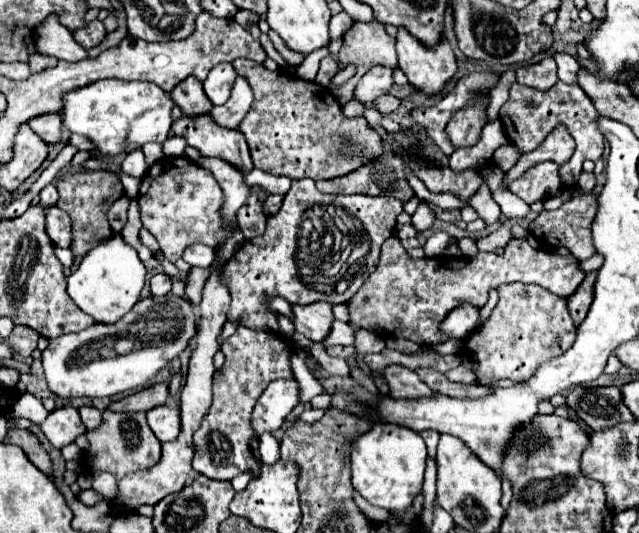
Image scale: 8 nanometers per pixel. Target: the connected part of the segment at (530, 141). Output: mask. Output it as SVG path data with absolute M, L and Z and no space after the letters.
M513 83L509 87L509 101L503 103L499 117L503 121L505 127L505 135L509 139L511 145L515 145L519 149L519 153L527 153L533 151L535 147L541 145L541 141L545 139L545 135L557 125L557 123L565 123L567 131L571 133L571 137L575 139L577 147L573 157L559 165L559 177L563 181L563 185L571 187L577 183L579 179L579 171L585 159L597 161L603 155L603 135L597 131L597 125L593 123L595 119L595 105L589 99L589 95L585 91L581 91L581 87L567 87L565 83L557 83L553 85L549 91L539 91L533 87L525 87L521 83Z

